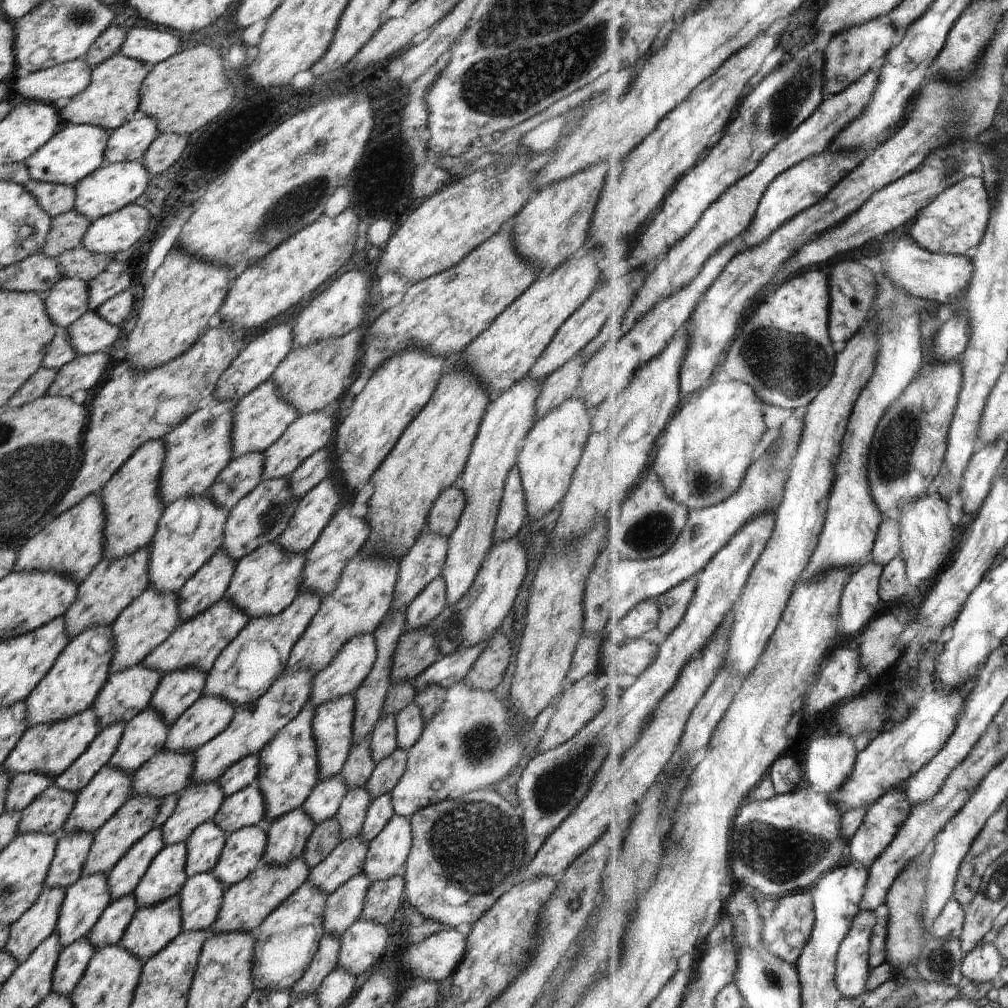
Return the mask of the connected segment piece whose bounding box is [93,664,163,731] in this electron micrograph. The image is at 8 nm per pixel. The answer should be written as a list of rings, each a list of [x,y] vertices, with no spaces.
[[[142,664],[126,668],[123,672],[110,673],[93,703],[98,722],[100,722],[100,731],[114,722],[128,723],[134,716],[147,710],[150,706],[150,700],[152,700],[158,684],[160,684],[162,675],[162,672],[152,670],[148,666],[142,666]]]

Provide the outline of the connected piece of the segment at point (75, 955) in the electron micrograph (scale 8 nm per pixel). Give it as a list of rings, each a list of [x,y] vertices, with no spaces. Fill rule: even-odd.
[[[88,936],[66,946],[56,962],[52,991],[69,996],[82,979],[90,958],[95,954]]]

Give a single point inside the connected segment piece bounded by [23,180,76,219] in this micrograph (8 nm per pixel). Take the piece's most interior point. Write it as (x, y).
(55, 199)

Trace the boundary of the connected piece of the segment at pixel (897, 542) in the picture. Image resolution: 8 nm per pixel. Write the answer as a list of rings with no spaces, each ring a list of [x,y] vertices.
[[[890,520],[882,524],[881,531],[878,534],[878,543],[874,548],[871,562],[882,564],[884,568],[893,562],[903,553],[901,542],[902,525],[899,521]]]

